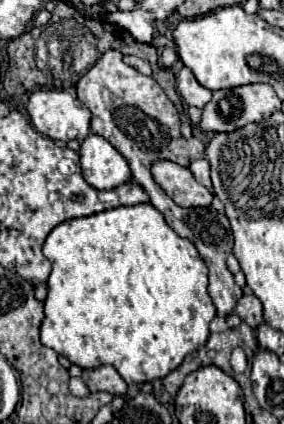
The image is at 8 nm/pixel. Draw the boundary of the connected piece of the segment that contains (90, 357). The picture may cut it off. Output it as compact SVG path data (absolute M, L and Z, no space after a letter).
M140 203L140 205L132 205L132 207L116 207L116 209L100 211L100 213L88 215L88 217L64 221L50 231L42 251L44 251L46 259L52 263L52 273L48 277L48 297L44 301L44 321L40 323L40 341L46 347L54 349L58 355L64 355L70 363L74 363L82 369L96 369L98 363L100 365L112 365L122 375L122 379L126 383L142 385L144 381L154 381L154 379L166 377L170 371L174 371L184 361L186 355L190 355L192 351L200 349L206 343L208 325L210 325L212 317L216 315L216 307L212 305L212 299L206 291L208 269L206 269L200 253L196 251L196 247L188 239L182 239L168 225L164 221L164 215L152 203Z

